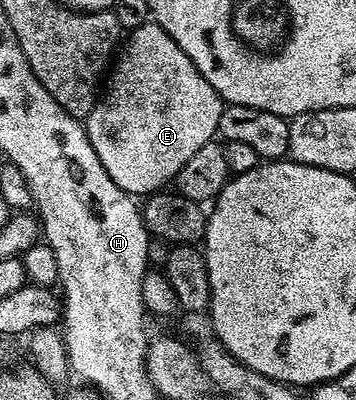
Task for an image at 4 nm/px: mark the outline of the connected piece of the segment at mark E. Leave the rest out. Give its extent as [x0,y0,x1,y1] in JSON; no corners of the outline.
[86,21,225,195]

